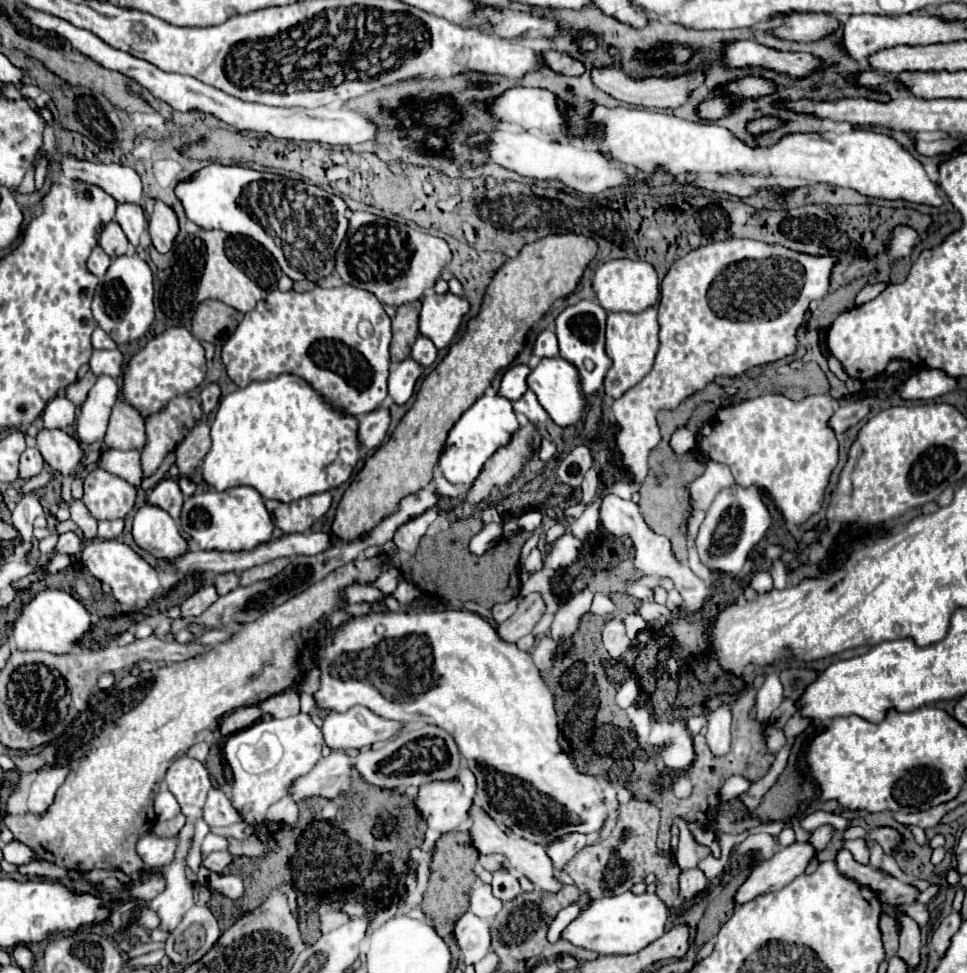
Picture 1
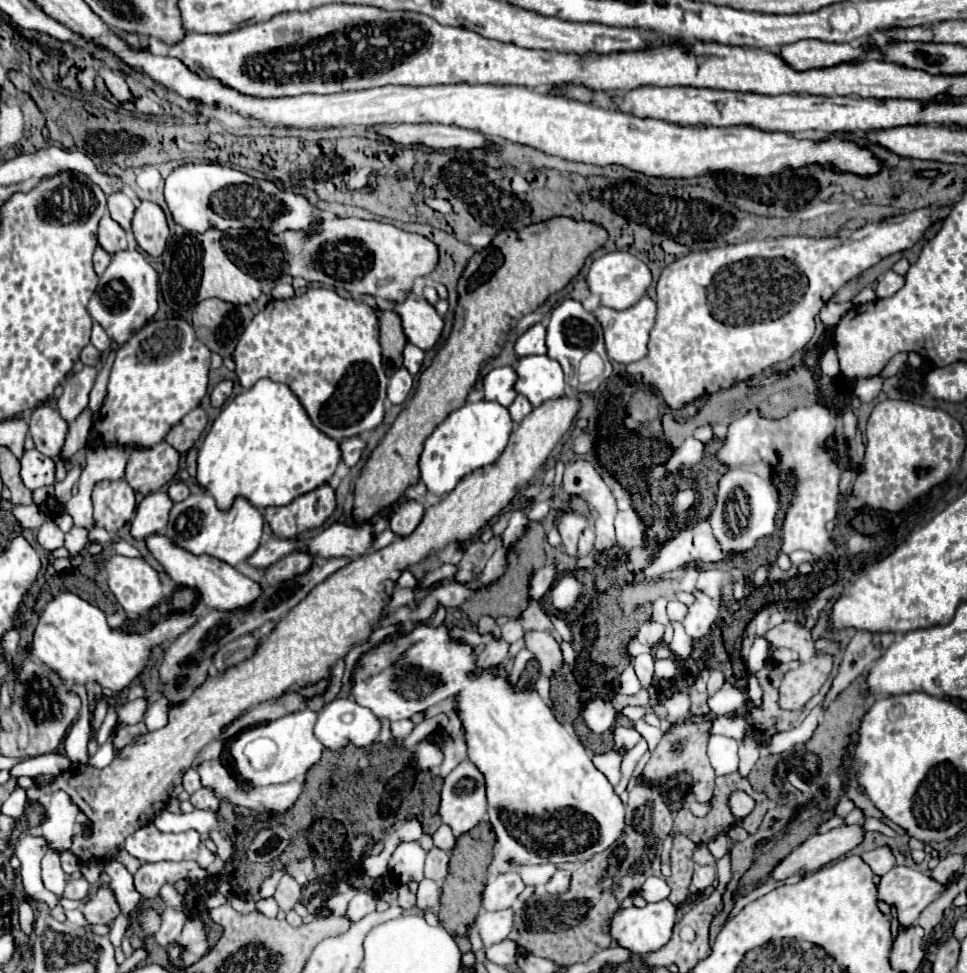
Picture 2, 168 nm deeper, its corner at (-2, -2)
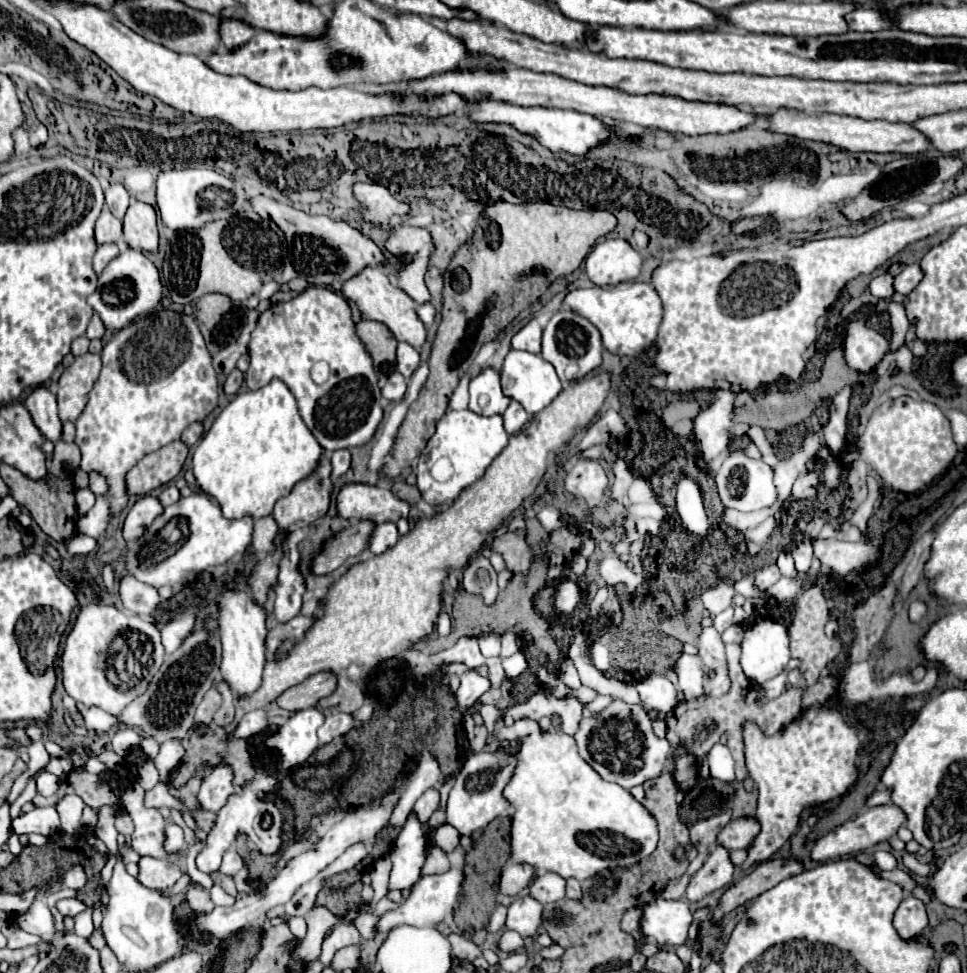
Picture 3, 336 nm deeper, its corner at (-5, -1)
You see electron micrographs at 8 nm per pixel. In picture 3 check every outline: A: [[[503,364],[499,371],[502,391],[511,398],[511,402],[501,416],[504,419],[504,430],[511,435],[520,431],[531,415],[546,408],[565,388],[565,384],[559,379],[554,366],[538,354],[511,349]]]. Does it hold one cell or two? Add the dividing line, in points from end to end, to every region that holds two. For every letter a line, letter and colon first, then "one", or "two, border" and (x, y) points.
A: two, border (511, 400), (515, 399), (530, 415)

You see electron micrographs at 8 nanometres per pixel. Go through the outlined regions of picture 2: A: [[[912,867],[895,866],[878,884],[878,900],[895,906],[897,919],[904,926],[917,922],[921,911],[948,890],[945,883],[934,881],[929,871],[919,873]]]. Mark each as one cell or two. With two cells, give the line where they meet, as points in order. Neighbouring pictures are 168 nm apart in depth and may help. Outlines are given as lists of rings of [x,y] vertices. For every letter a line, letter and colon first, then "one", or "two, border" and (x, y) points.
A: one

